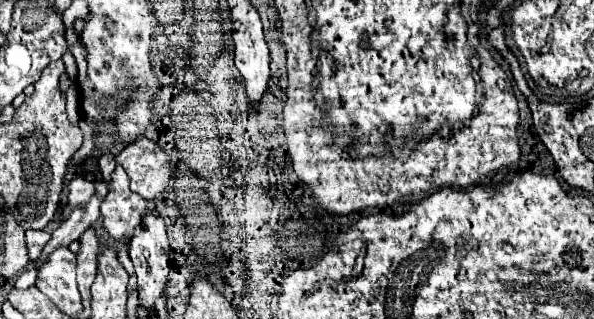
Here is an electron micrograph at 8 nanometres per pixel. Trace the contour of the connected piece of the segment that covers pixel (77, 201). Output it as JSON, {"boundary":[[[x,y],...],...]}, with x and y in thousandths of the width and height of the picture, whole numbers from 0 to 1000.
{"boundary":[[[128,552],[125,571],[118,571],[118,608],[114,608],[114,639],[121,652],[138,652],[138,639],[145,639],[152,627],[152,614],[158,608],[158,577]]]}

